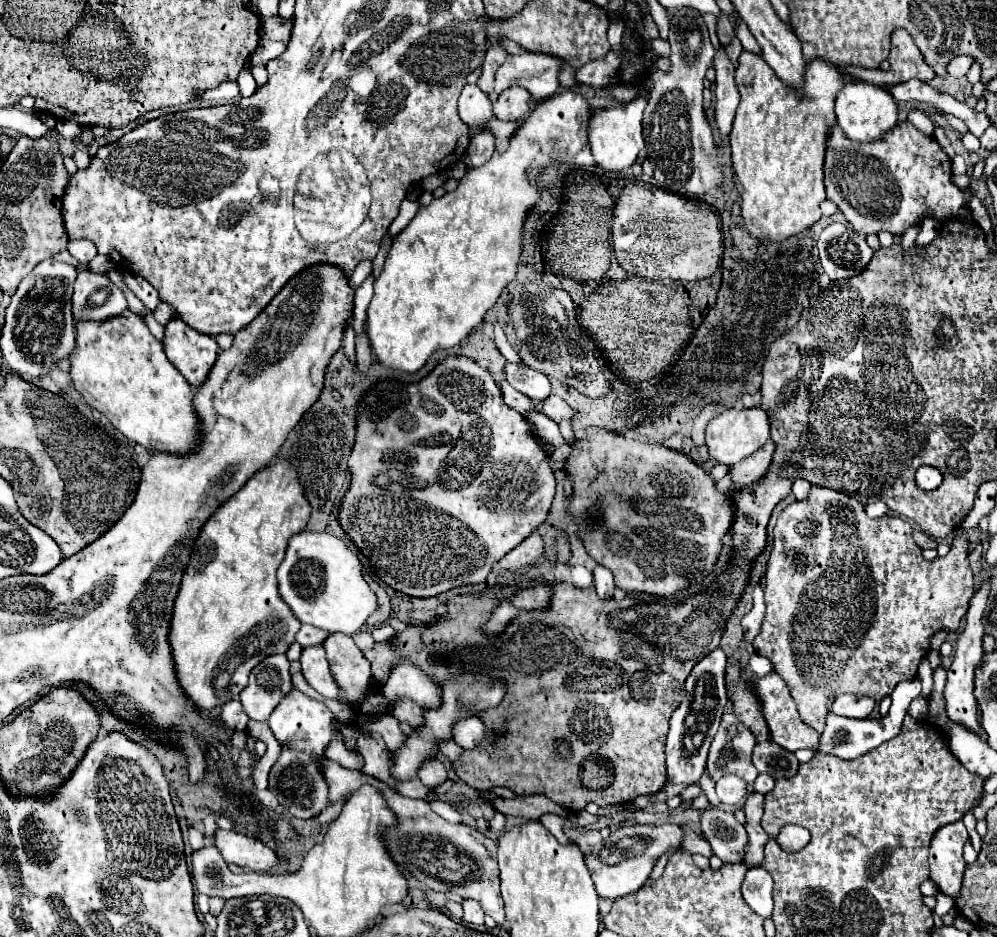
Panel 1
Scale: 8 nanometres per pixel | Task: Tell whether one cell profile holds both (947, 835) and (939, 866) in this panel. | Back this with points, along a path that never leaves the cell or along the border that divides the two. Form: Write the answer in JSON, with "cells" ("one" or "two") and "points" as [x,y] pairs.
{"cells":"one","points":[[942,850]]}

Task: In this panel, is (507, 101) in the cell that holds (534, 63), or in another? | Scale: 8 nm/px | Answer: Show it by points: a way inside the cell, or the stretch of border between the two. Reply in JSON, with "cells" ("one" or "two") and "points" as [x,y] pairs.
{"cells":"two","points":[[499,95],[502,94],[504,90],[507,90],[512,86],[521,86],[525,87],[526,90],[529,90],[529,93],[532,95],[533,102]]}

